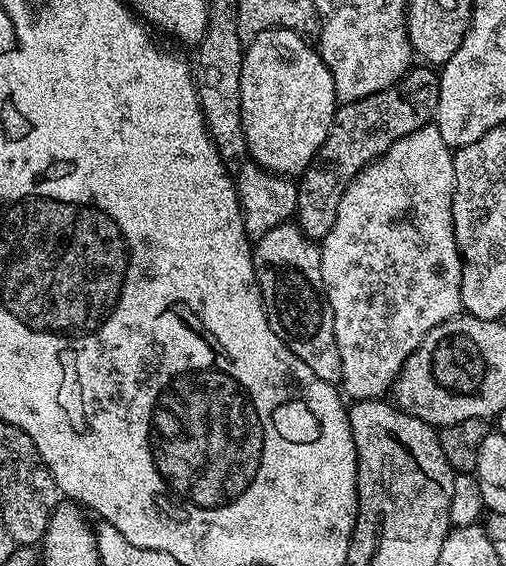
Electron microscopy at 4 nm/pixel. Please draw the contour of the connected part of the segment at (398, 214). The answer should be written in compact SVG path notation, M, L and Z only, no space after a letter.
M435 125L420 127L415 129L415 133L407 133L407 137L399 137L399 141L395 141L395 145L387 149L387 153L377 156L353 178L351 185L345 187L343 197L339 201L339 213L335 213L335 225L331 233L327 233L327 237L320 240L323 285L327 301L331 305L339 357L343 361L339 387L350 400L382 398L392 388L402 365L407 361L407 357L411 357L411 353L420 345L423 337L427 337L427 333L431 333L431 329L435 329L443 321L462 314L461 251L457 248L453 228L453 182L455 181L453 156L454 152L447 145L447 141L443 141L443 133L439 133Z

